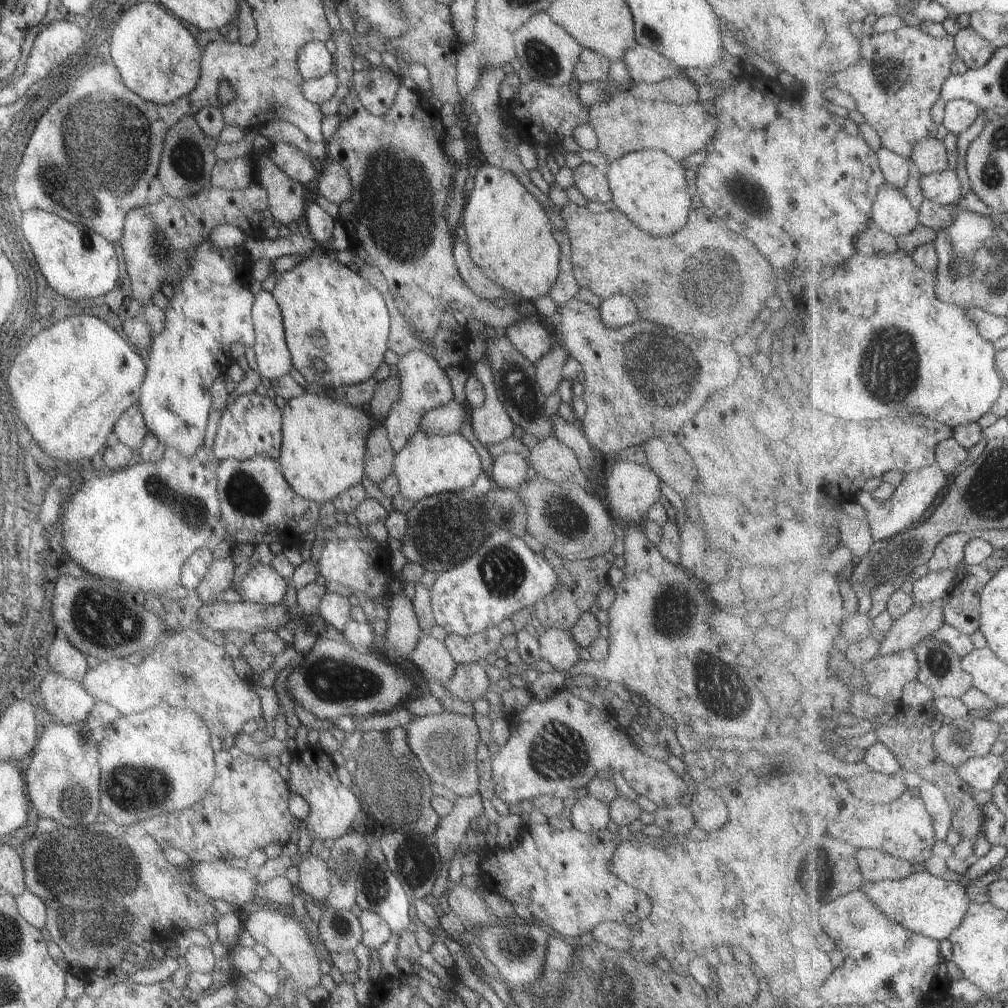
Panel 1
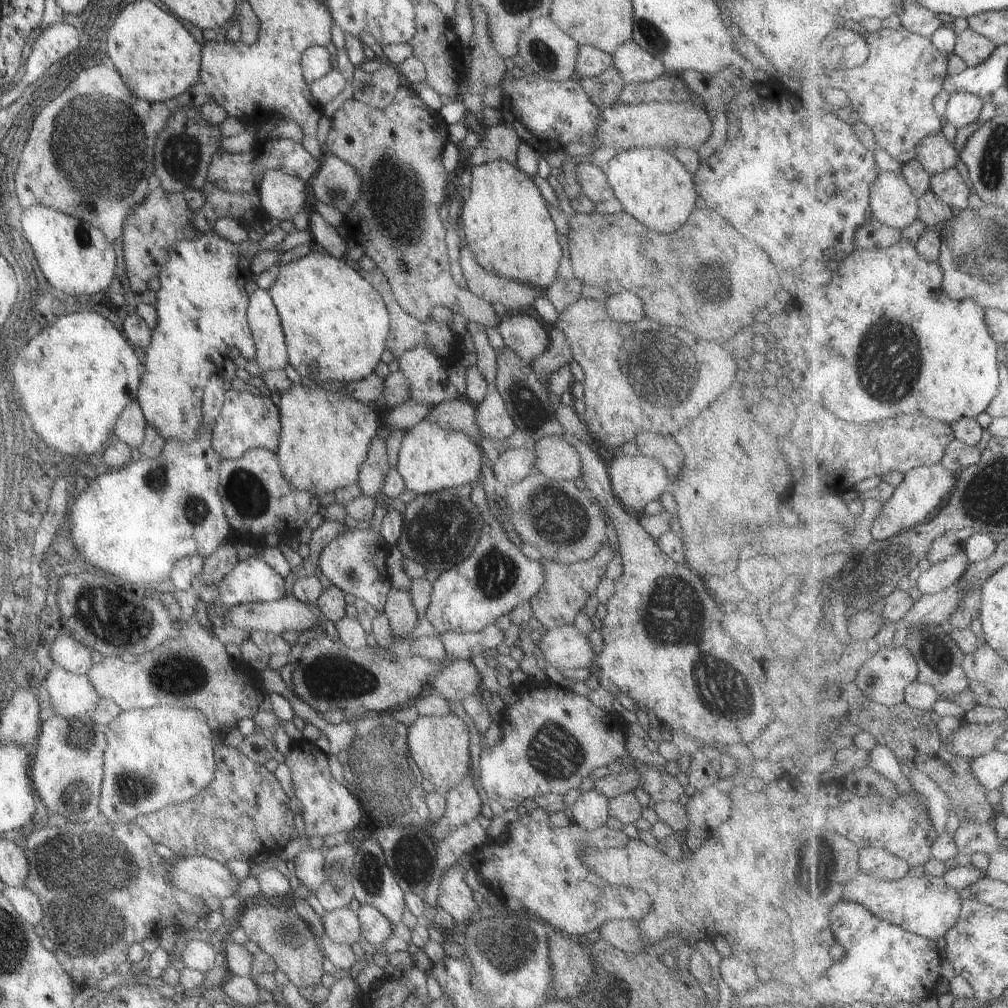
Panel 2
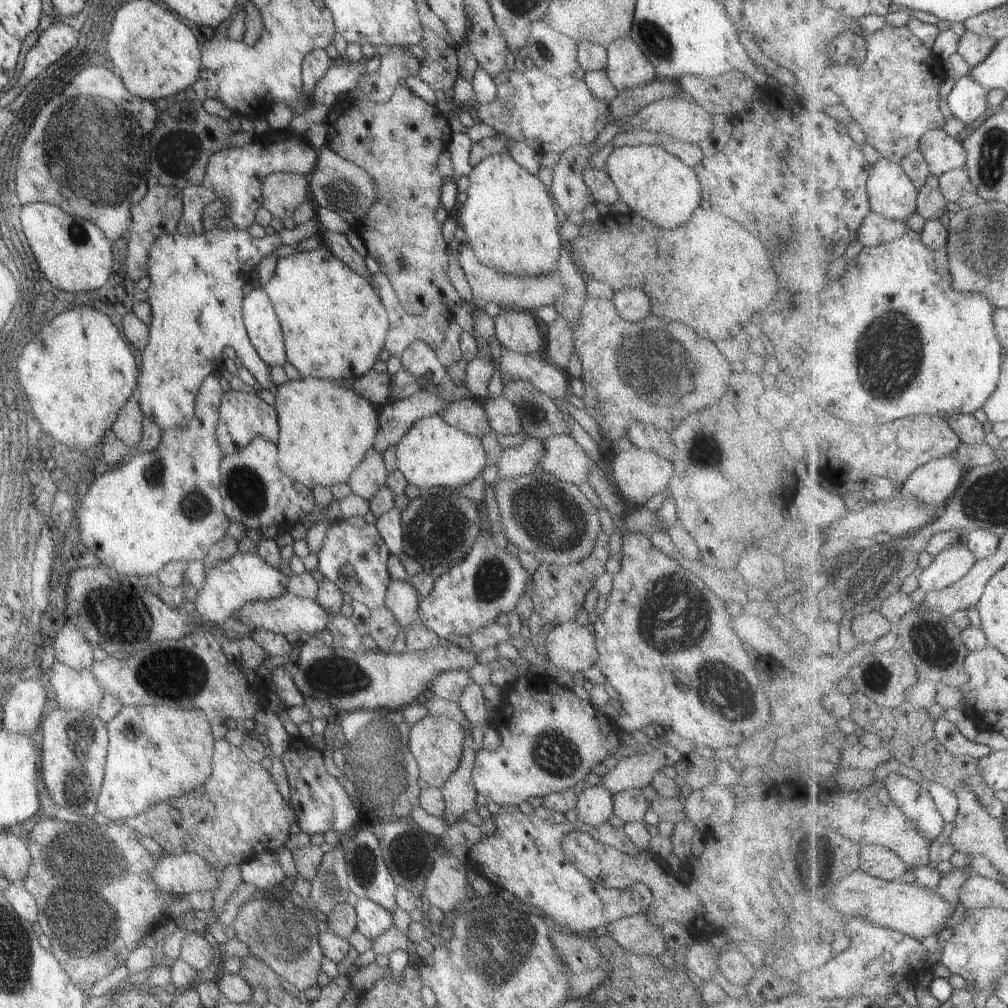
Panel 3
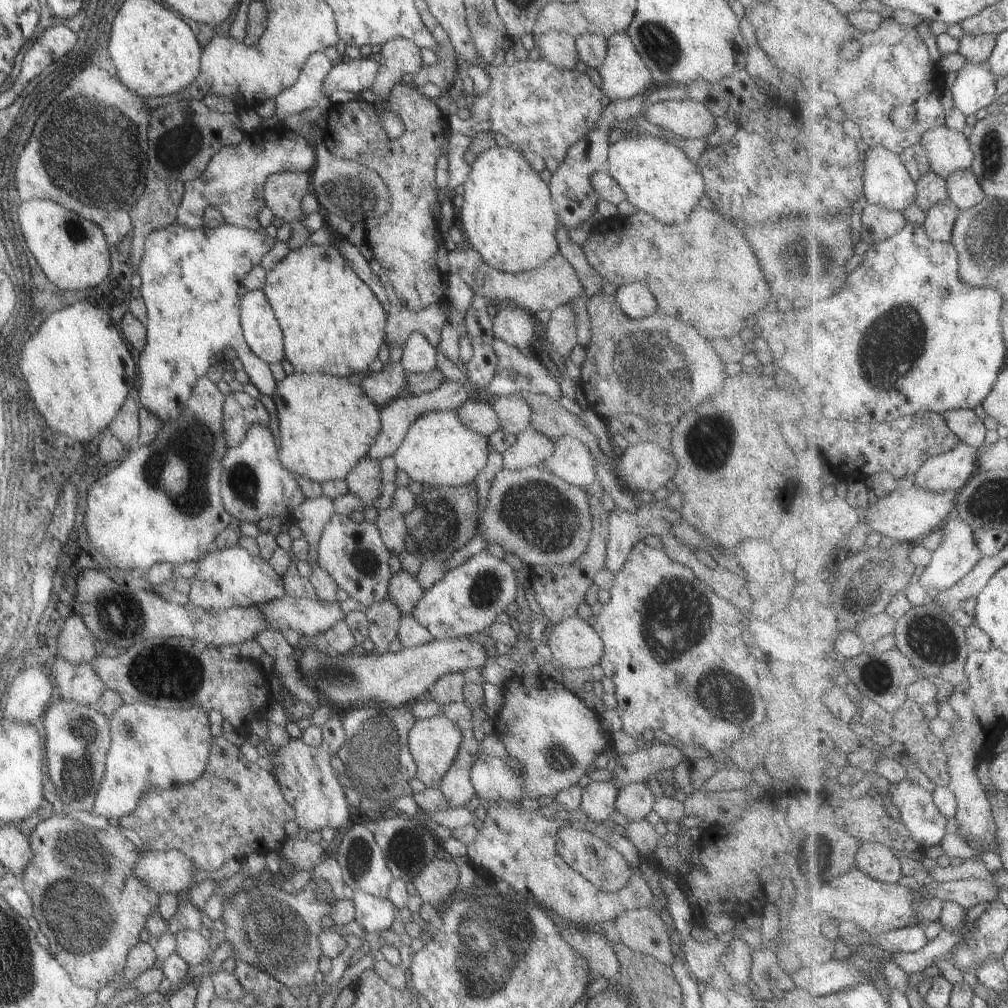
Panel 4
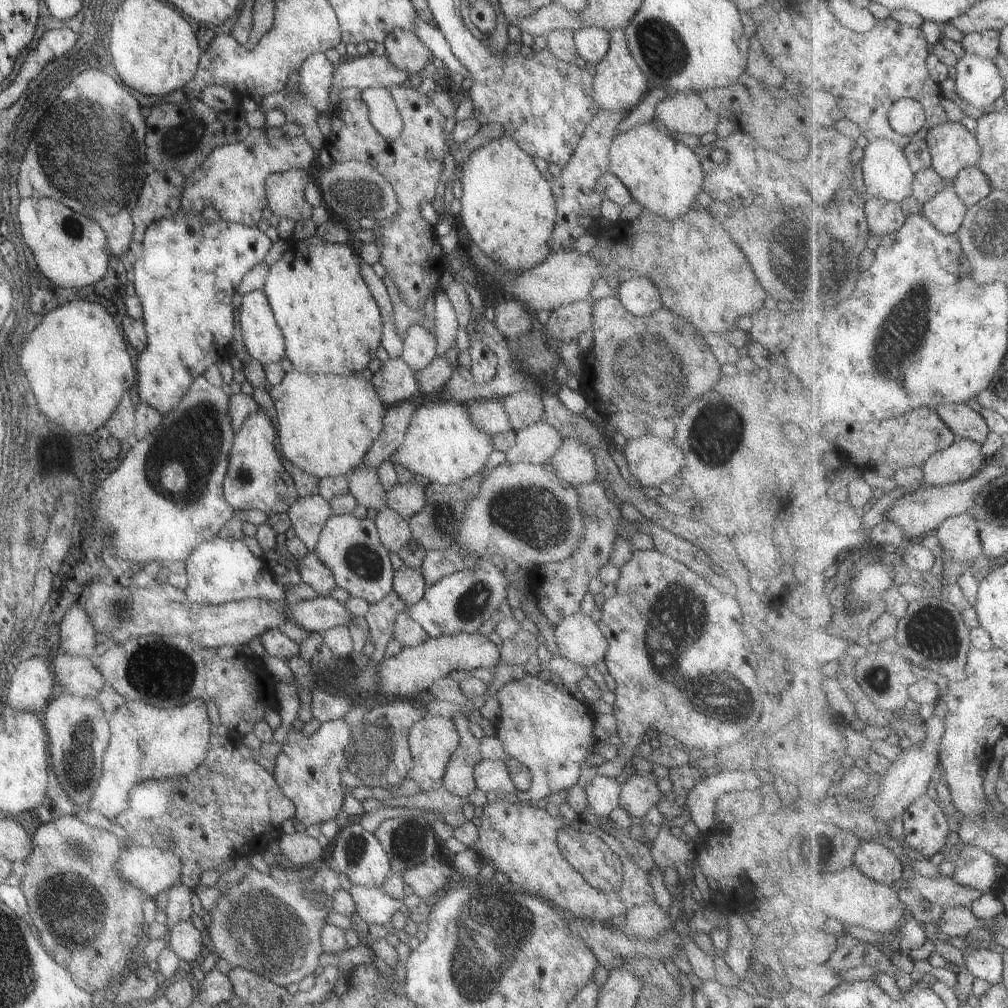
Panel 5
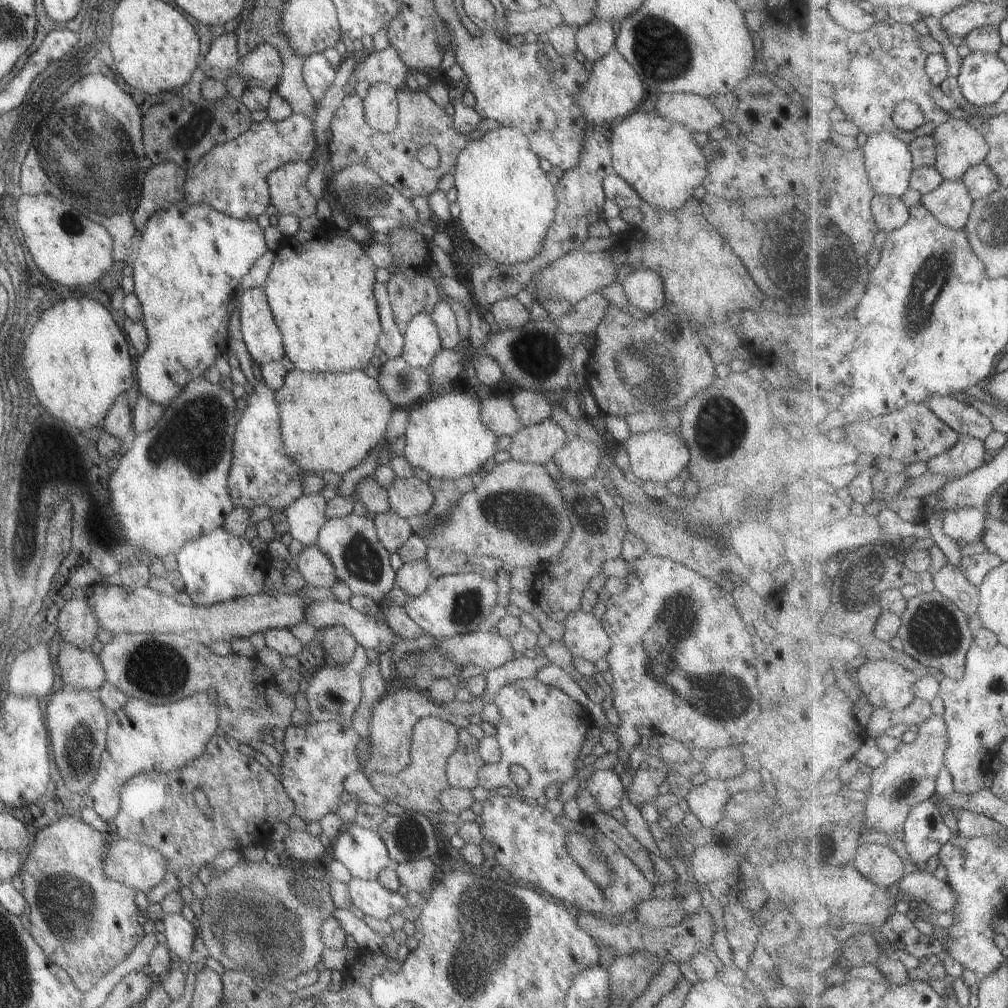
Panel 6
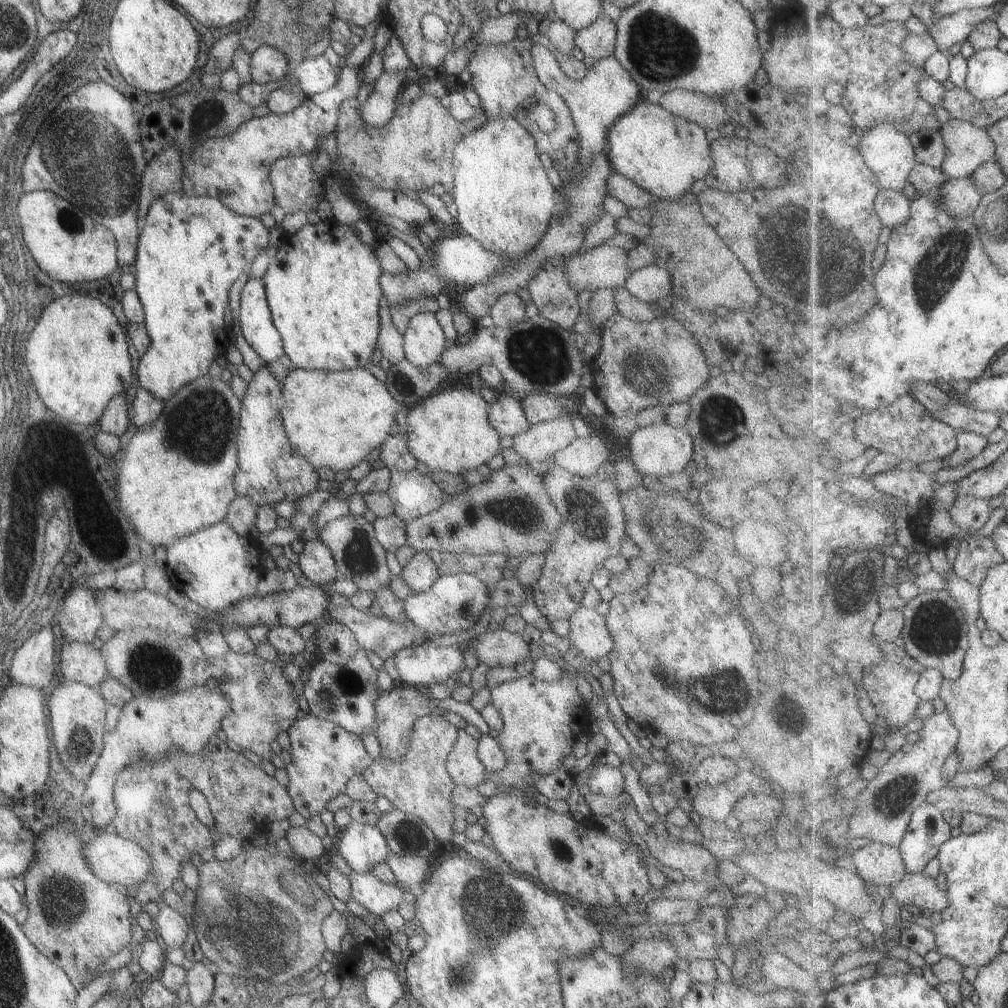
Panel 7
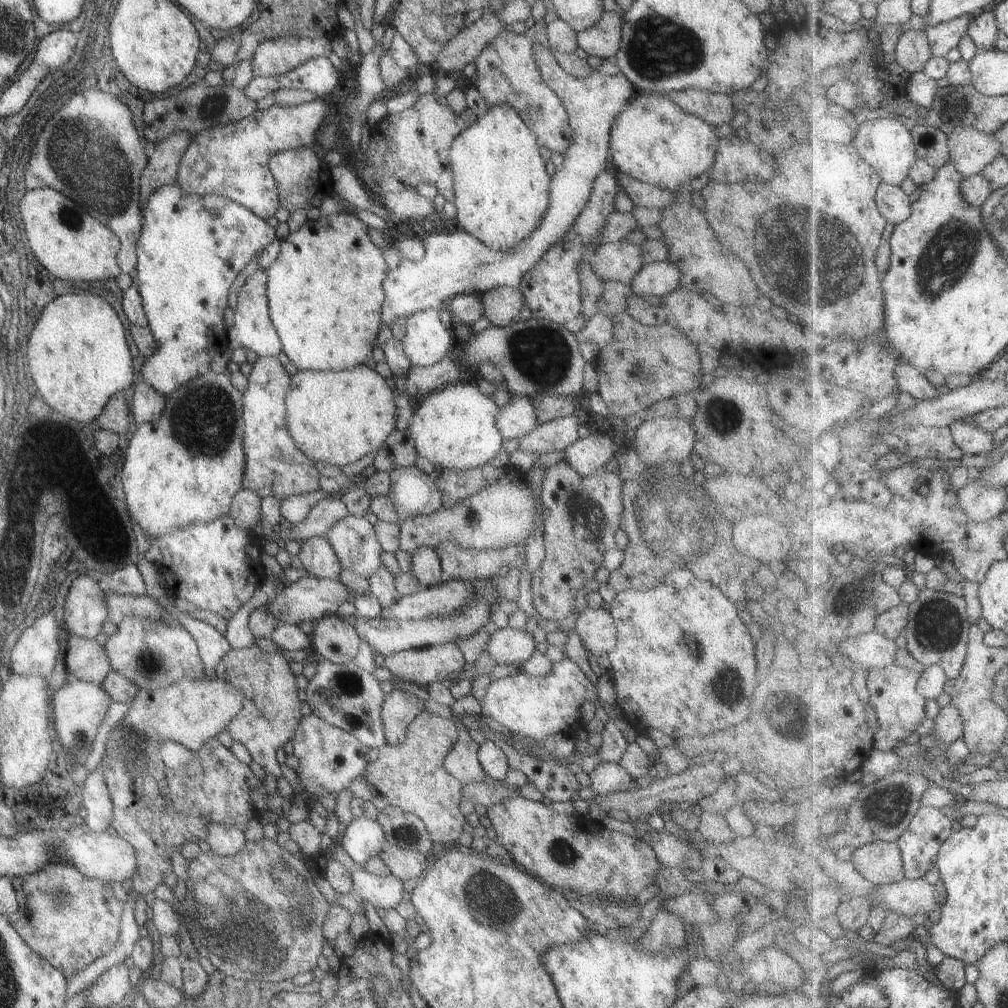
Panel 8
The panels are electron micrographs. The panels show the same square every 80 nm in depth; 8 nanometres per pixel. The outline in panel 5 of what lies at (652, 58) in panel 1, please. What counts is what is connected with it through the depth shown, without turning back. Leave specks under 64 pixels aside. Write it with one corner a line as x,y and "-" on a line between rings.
622,29
610,32
607,52
597,64
594,64
590,87
590,97
599,111
629,112
649,90
646,76
642,74
630,55

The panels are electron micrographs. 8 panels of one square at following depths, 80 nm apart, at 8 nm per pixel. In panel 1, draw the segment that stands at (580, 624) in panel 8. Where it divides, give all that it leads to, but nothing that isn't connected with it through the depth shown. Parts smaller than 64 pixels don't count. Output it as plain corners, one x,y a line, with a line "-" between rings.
558,628
540,630
538,636
538,656
551,666
553,671
566,671
573,666
579,656
575,640
567,631

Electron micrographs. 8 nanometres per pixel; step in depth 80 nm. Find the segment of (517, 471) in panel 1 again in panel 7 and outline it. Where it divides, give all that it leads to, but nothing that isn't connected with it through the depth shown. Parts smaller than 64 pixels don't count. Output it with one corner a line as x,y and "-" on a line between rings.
560,414
516,434
510,448
521,456
523,462
542,461
575,437
569,416

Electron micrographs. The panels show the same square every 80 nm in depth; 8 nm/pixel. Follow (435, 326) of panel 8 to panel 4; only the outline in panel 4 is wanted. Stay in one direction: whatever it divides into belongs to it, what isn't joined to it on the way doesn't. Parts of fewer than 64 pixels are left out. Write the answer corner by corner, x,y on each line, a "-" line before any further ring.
412,332
400,348
400,365
405,373
422,373
435,369
436,347
418,332

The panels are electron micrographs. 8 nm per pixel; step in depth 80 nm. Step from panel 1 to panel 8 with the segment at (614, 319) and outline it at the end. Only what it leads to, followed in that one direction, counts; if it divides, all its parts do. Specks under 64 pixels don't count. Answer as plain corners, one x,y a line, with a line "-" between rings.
666,259
644,264
629,284
634,295
643,294
660,298
678,288
679,268

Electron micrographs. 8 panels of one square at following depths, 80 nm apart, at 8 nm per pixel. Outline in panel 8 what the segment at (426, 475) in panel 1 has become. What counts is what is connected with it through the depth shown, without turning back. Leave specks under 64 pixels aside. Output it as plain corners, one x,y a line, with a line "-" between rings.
473,381
446,385
415,403
407,430
415,443
417,456
443,469
467,471
492,459
501,448
503,438
496,432
499,408
490,397
484,396

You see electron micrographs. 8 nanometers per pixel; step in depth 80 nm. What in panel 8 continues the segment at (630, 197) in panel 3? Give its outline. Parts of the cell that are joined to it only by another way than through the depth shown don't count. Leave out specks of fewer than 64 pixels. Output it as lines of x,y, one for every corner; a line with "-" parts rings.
636,90
611,122
608,154
611,164
623,175
663,189
679,190
691,178
709,171
719,140
715,128
677,108
663,93

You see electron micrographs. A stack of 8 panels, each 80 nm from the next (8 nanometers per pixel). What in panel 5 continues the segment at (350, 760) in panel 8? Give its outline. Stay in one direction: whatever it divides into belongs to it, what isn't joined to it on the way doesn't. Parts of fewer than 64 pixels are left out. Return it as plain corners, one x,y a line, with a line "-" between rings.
341,718
322,722
315,734
309,738
300,731
288,730
281,750
274,757
273,778
287,800
294,806
294,820
303,826
321,824
329,819
343,821
341,804
343,804
342,784
339,771
345,770
347,759
343,758
343,749
352,742
350,726

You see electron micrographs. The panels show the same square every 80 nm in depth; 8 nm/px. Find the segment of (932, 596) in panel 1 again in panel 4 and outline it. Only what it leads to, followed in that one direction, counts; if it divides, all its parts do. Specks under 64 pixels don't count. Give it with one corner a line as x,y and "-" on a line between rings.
960,516
948,520
940,530
943,535
942,541
932,552
932,561
925,567
919,579
920,585
925,590
927,588
937,588
939,591
948,589
967,576
983,558
974,537
975,529
970,524
963,522

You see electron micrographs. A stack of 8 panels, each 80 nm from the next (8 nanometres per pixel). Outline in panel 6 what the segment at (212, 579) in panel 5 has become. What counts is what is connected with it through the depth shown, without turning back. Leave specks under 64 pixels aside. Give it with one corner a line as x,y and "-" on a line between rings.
221,527
185,541
175,558
177,570
184,582
184,592
193,605
211,606
264,592
264,576
268,570
264,555
255,553
244,537
237,538

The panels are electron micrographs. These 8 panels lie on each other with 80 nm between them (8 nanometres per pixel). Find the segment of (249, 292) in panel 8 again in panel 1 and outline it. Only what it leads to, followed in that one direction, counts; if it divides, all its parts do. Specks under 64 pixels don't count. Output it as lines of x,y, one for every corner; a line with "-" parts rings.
268,291
254,295
250,310
254,341
254,357
260,376
269,380
279,378
291,370
290,352
284,342
280,308

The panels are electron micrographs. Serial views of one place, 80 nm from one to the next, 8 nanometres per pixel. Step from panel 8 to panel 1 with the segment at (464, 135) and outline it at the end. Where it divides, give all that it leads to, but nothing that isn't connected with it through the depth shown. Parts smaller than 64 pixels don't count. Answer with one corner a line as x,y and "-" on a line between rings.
487,162
478,164
473,177
473,189
462,206
461,226
465,230
465,242
470,259
484,275
511,295
520,299
535,300
548,294
554,283
560,250
550,231
546,212
530,192
508,171

